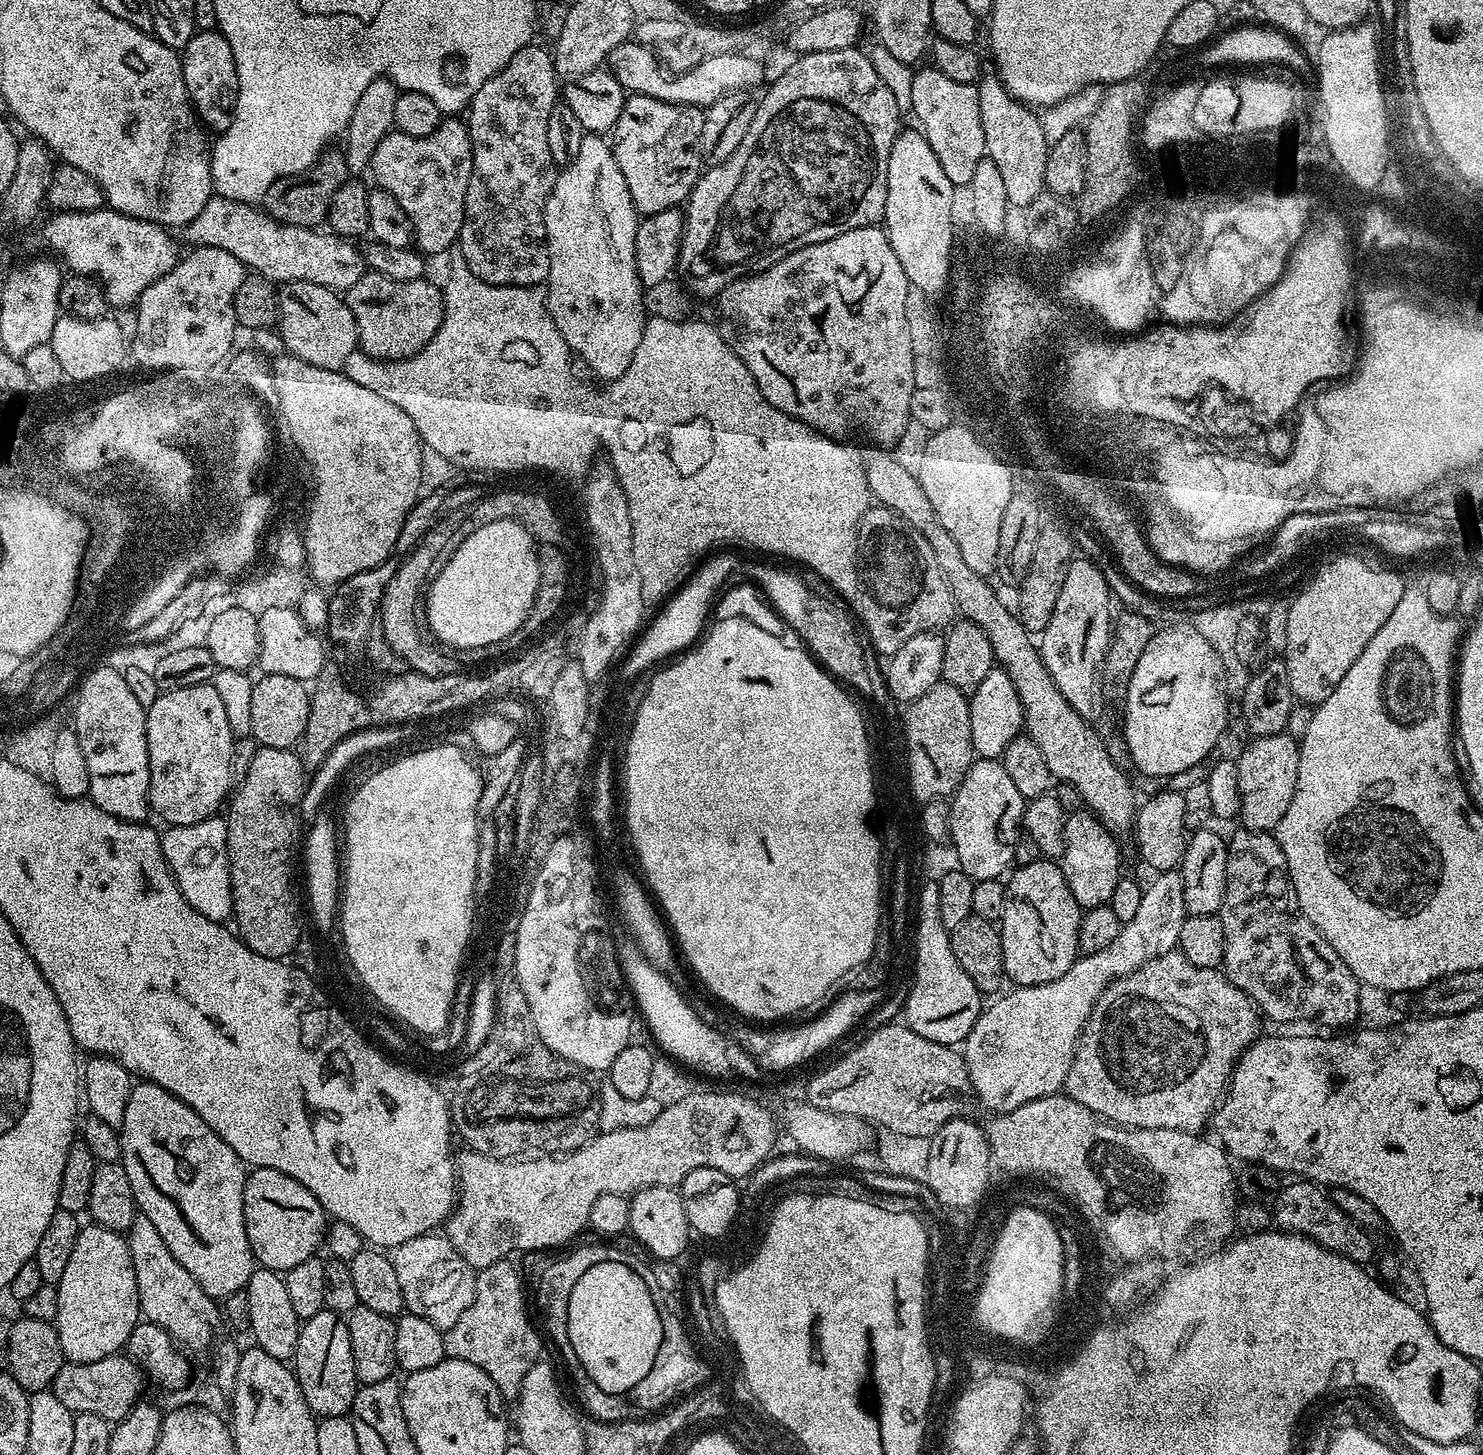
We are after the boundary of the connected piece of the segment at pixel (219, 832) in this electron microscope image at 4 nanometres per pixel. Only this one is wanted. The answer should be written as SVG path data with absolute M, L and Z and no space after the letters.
M219 815L194 822L190 826L177 824L163 829L160 845L164 861L170 866L178 890L202 914L211 920L227 921L232 916L232 883L228 865L228 825Z

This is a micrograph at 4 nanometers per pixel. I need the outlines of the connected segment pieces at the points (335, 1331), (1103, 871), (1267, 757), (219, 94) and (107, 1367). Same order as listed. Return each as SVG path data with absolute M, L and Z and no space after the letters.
M325 1310L301 1323L294 1371L302 1394L317 1417L348 1416L351 1413L358 1381L354 1354L350 1350L350 1330L340 1314Z
M1081 810L1070 813L1064 821L1066 826L1066 846L1064 855L1058 863L1064 871L1066 886L1070 886L1070 894L1080 903L1081 909L1096 908L1099 904L1108 904L1114 894L1114 886L1122 878L1120 872L1120 848L1116 845L1117 837L1094 812Z
M1287 731L1249 739L1249 744L1235 757L1240 791L1239 823L1249 832L1272 832L1282 822L1298 782L1300 746Z
M196 30L182 49L180 65L184 90L192 101L201 125L209 129L212 127L213 133L216 134L227 130L236 114L238 98L238 70L234 62L234 50L230 50L230 42L226 42L226 38L218 30L210 32Z
M117 1354L110 1358L98 1358L98 1362L64 1363L53 1378L50 1391L73 1414L98 1414L98 1418L117 1422L130 1414L136 1404L141 1403L144 1384L146 1377L140 1371L139 1364L127 1355Z

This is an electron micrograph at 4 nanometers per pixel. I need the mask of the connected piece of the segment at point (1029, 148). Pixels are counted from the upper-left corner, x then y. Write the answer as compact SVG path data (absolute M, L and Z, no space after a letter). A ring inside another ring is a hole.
M985 75L979 81L980 113L986 154L998 166L1002 183L1006 185L1006 198L1013 207L1027 206L1040 192L1045 191L1044 175L1050 145L1043 137L1041 117L1027 104L1021 104L1004 88L1000 77ZM1032 112L1035 112L1032 113Z

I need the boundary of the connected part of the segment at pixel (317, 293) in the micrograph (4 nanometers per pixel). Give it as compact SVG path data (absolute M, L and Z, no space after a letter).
M295 280L283 285L278 292L278 329L280 340L293 356L302 358L302 362L310 362L310 366L322 366L326 370L341 371L352 352L357 351L360 343L358 326L354 322L354 314L348 308L348 301L341 293L332 291L326 286L318 286L314 282Z

